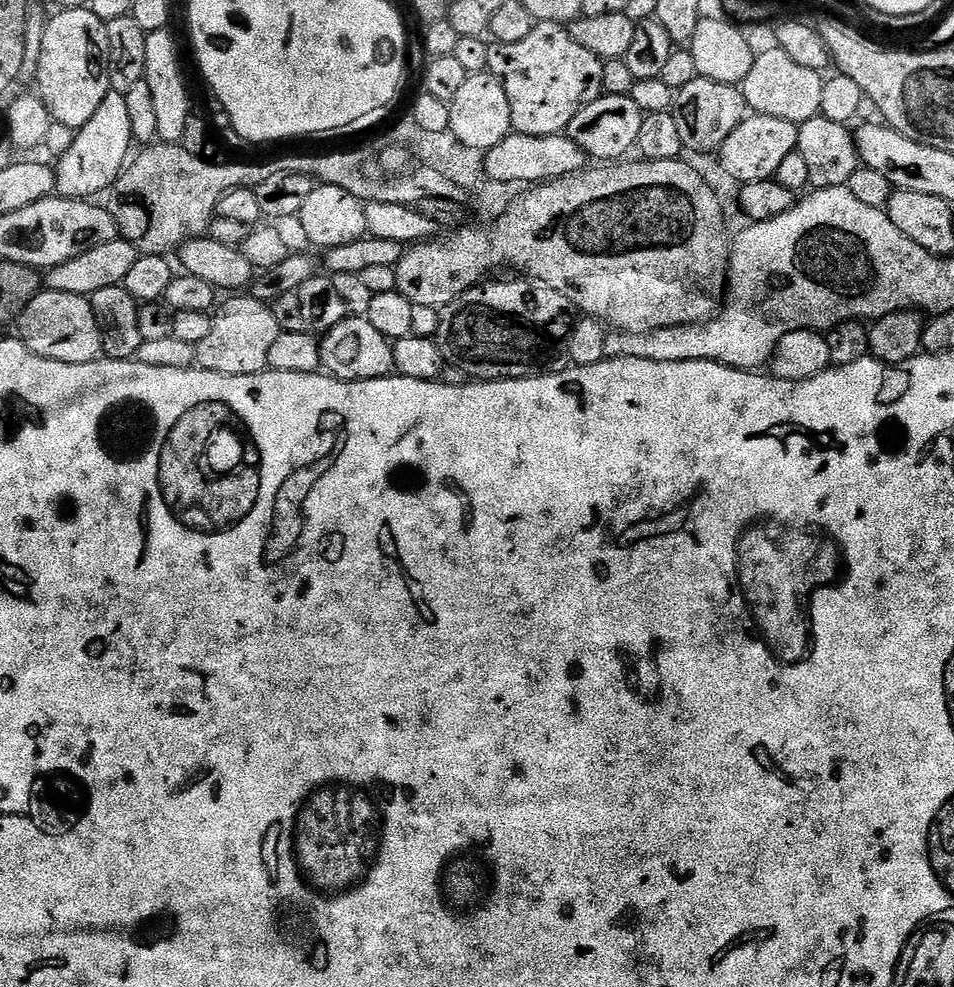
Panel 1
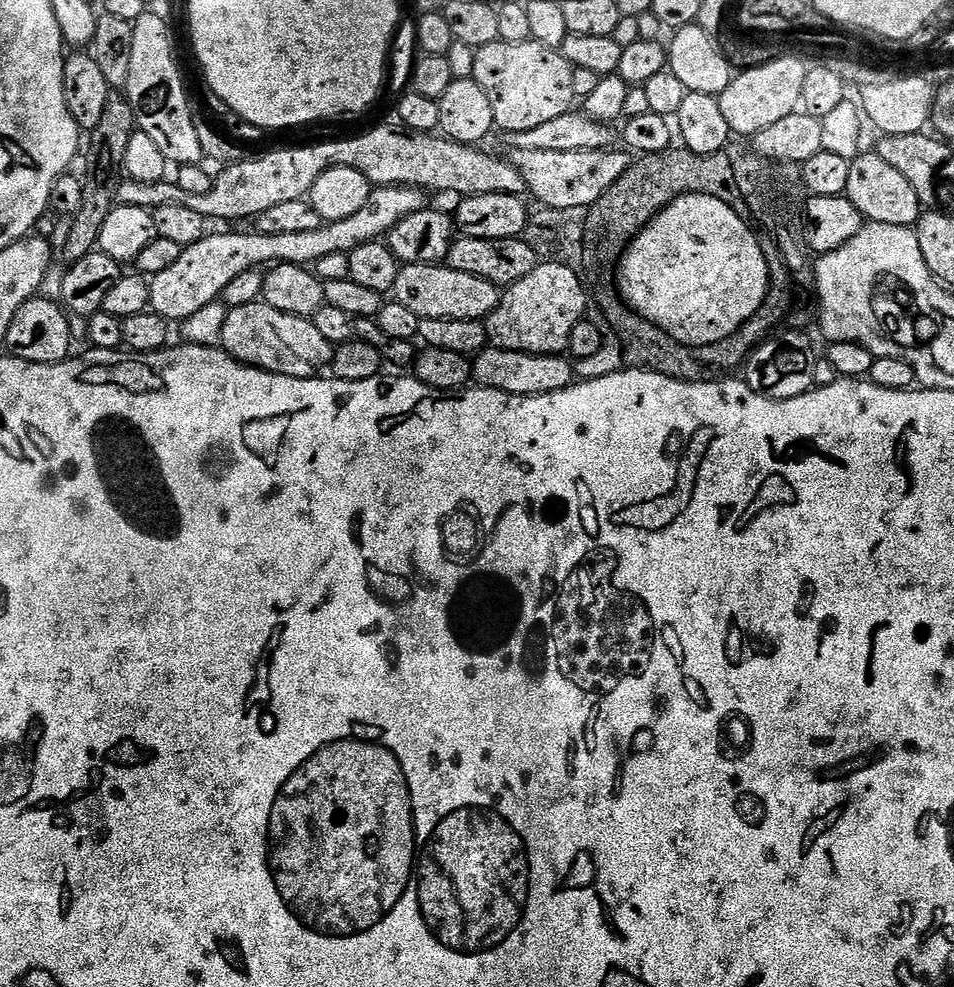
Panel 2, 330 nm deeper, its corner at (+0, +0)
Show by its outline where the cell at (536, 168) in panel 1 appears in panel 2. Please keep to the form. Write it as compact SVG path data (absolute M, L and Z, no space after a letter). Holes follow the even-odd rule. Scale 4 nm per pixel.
M402 186L373 187L370 198L366 198L366 206L358 210L358 214L350 214L350 218L321 223L318 230L308 230L306 234L261 234L255 230L249 232L220 232L217 236L206 234L198 242L187 245L181 251L178 262L174 266L166 266L162 274L151 277L150 308L157 312L163 320L169 322L183 322L190 319L192 314L204 306L219 301L223 297L226 286L238 278L238 274L246 274L261 269L263 266L277 264L298 264L301 266L315 266L318 258L335 252L353 252L360 244L367 244L369 240L380 240L390 229L410 214L421 212L426 207L426 193L423 188L403 188Z

